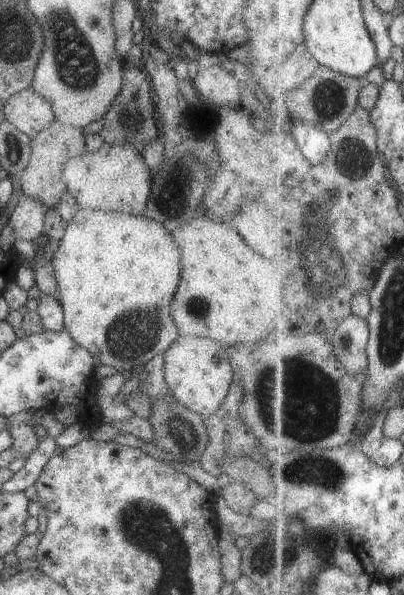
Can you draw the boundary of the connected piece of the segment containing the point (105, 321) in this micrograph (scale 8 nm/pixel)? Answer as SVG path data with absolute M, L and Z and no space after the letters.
M78 208L78 212L72 216L72 220L64 228L64 234L58 242L56 251L52 254L51 264L57 284L55 297L63 310L64 331L74 340L74 344L88 350L93 361L104 364L104 366L112 366L118 373L122 370L132 370L134 366L141 366L158 354L163 354L164 350L170 346L170 342L174 342L179 334L176 325L172 324L172 320L170 320L168 304L170 304L170 298L178 284L180 254L178 254L178 246L172 242L170 234L158 222L150 222L142 216L126 216L122 212L102 212L102 210Z

